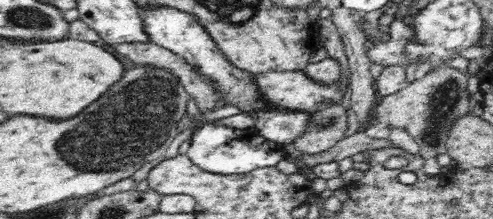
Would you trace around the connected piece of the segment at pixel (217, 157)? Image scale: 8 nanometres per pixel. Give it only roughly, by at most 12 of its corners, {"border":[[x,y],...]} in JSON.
{"border":[[203,125],[189,159],[235,175],[276,166],[284,147],[255,127]]}

